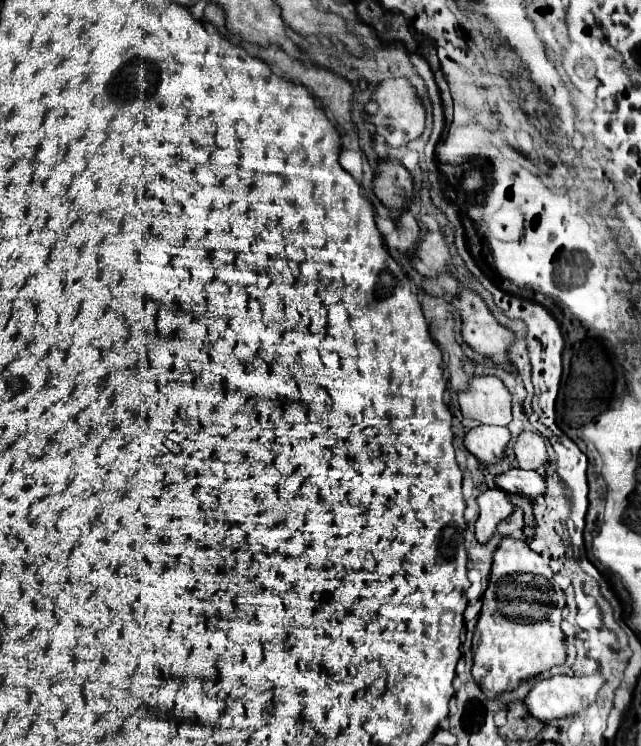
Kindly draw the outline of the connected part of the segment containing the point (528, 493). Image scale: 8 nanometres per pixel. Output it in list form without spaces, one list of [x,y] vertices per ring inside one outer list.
[[[512,468],[496,478],[496,484],[514,496],[522,496],[526,500],[536,500],[538,496],[544,496],[546,492],[546,482],[538,472],[530,470],[520,470]]]

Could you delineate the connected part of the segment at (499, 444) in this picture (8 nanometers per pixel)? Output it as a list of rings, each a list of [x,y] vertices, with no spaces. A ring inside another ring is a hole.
[[[478,426],[466,432],[464,446],[482,462],[496,464],[504,458],[504,450],[510,442],[510,430],[504,426]]]

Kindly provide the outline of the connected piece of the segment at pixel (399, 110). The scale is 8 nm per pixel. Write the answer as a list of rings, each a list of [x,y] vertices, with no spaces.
[[[390,78],[380,82],[372,98],[378,102],[378,112],[370,118],[370,122],[374,124],[376,134],[382,134],[386,138],[388,146],[400,148],[422,136],[426,122],[426,108],[422,96],[406,78]]]

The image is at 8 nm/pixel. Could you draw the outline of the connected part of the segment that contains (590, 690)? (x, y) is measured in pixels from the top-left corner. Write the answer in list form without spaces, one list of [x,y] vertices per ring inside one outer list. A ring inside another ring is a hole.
[[[564,674],[564,676],[552,676],[546,680],[538,680],[530,694],[526,696],[524,704],[530,710],[532,716],[536,716],[542,722],[554,720],[554,718],[566,718],[572,714],[578,714],[582,710],[586,710],[592,702],[596,702],[596,696],[600,692],[600,688],[604,686],[604,678],[602,674],[592,674],[592,676],[576,676],[576,674]]]

